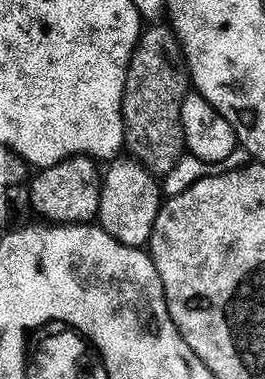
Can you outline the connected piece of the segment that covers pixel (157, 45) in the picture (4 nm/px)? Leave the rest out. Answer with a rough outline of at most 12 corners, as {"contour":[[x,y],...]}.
{"contour":[[167,23],[145,27],[124,83],[124,131],[147,167],[185,155],[190,73]]}

